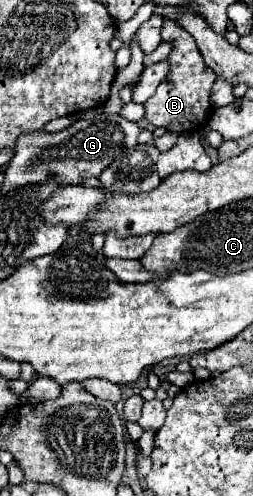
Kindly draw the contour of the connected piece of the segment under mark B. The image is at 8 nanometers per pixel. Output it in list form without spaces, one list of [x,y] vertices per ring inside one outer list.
[[[165,19],[165,27],[161,29],[163,41],[173,41],[175,49],[167,57],[171,61],[171,71],[165,77],[165,81],[157,87],[157,93],[145,103],[145,117],[155,127],[163,127],[165,131],[185,133],[185,131],[199,131],[213,109],[209,95],[211,87],[217,79],[211,67],[205,67],[205,61],[201,59],[201,53],[197,51],[197,45],[193,43],[193,37],[179,27],[175,21]]]

